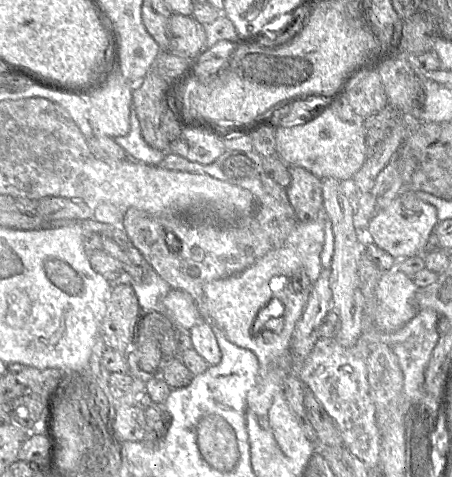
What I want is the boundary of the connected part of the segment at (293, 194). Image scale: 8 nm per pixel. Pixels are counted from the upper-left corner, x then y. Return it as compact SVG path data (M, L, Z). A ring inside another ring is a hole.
M289 166L289 171L288 200L299 222L313 222L323 214L322 180L302 167Z

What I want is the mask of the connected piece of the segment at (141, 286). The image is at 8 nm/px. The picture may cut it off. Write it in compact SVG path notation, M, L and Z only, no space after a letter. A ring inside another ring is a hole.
M154 269L144 270L149 276L148 283L137 283L125 271L123 271L118 278L109 282L111 285L126 284L131 286L137 296L141 312L146 310L165 312L163 299L171 290L171 287Z

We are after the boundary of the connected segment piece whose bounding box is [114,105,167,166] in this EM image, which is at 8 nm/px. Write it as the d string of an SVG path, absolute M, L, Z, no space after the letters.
M131 105L130 130L128 134L115 137L114 140L125 150L129 158L147 165L158 166L167 154L153 148L144 140L133 105Z

